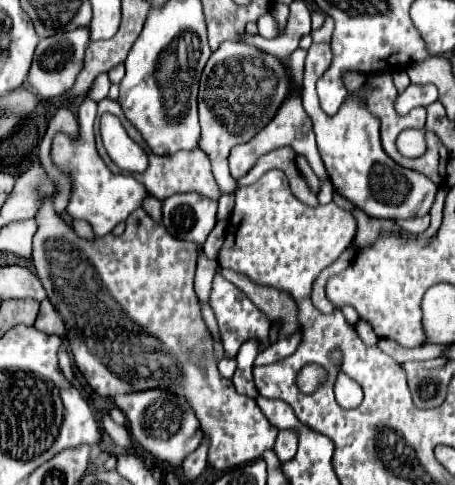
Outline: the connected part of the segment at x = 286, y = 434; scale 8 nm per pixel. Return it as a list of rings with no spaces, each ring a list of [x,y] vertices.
[[[279,431],[277,443],[275,443],[275,453],[281,461],[291,461],[297,451],[297,435],[293,431]]]

